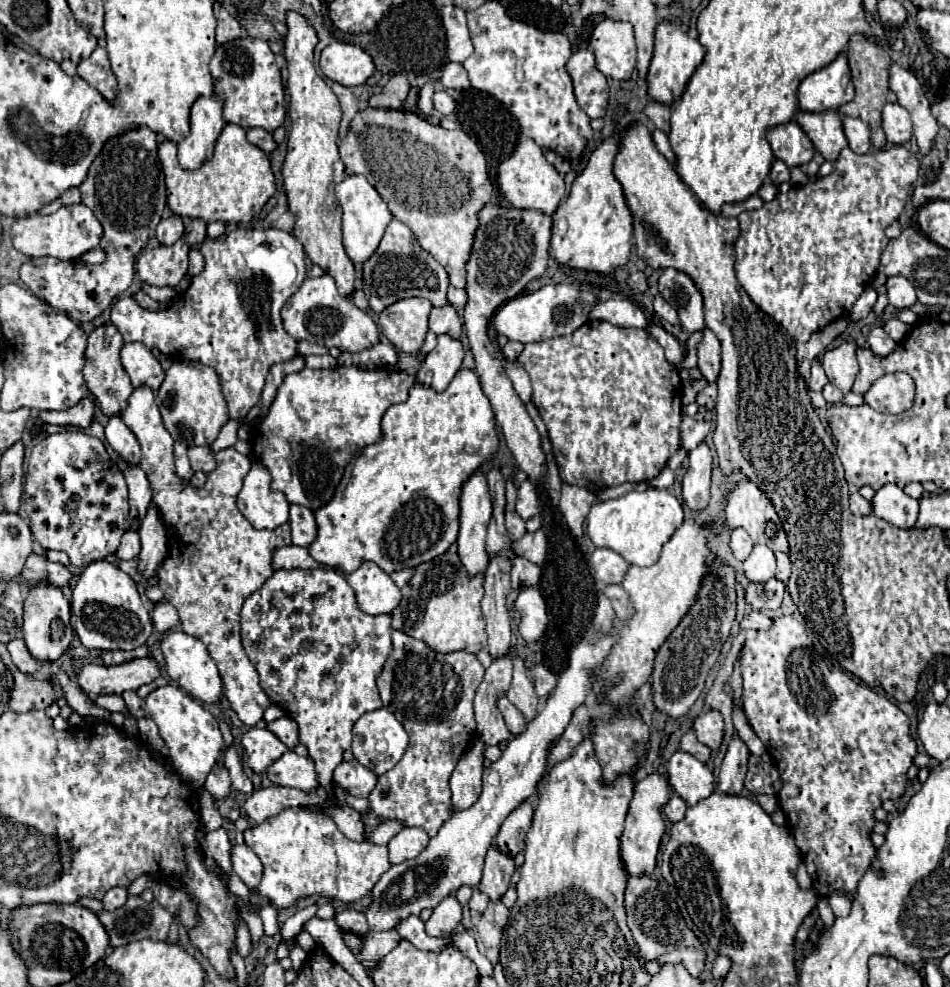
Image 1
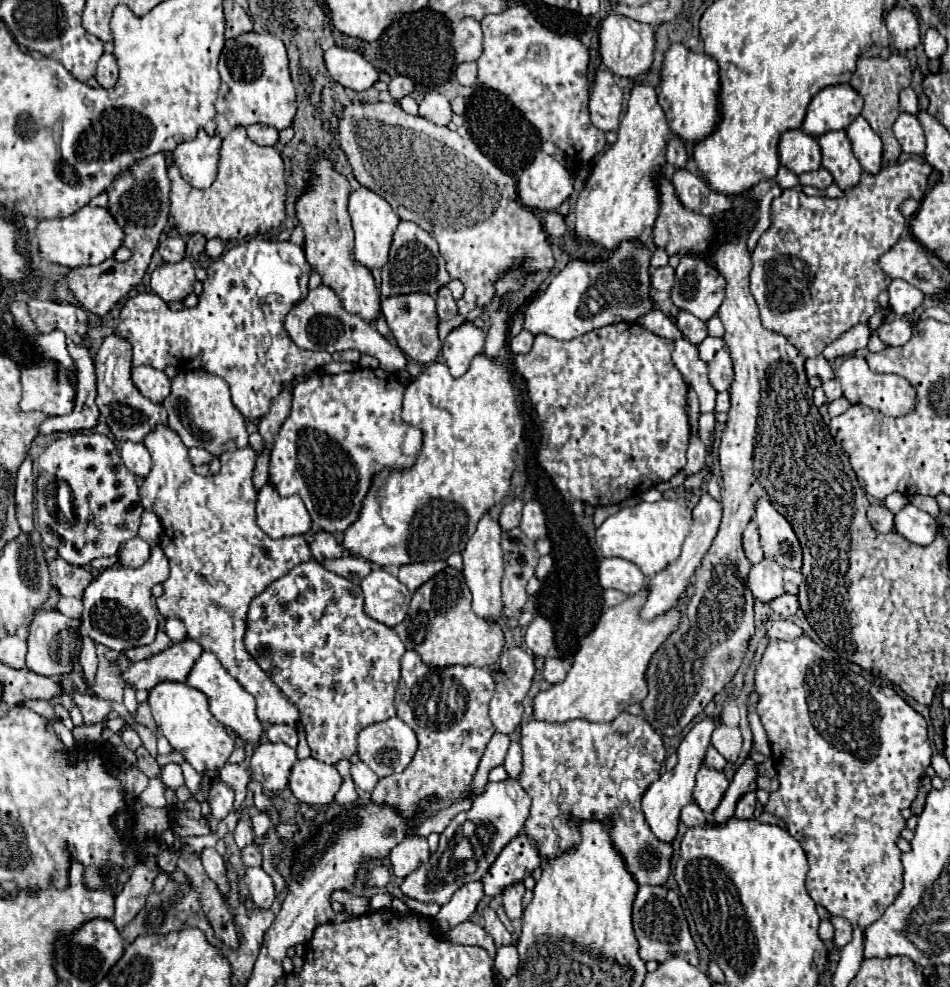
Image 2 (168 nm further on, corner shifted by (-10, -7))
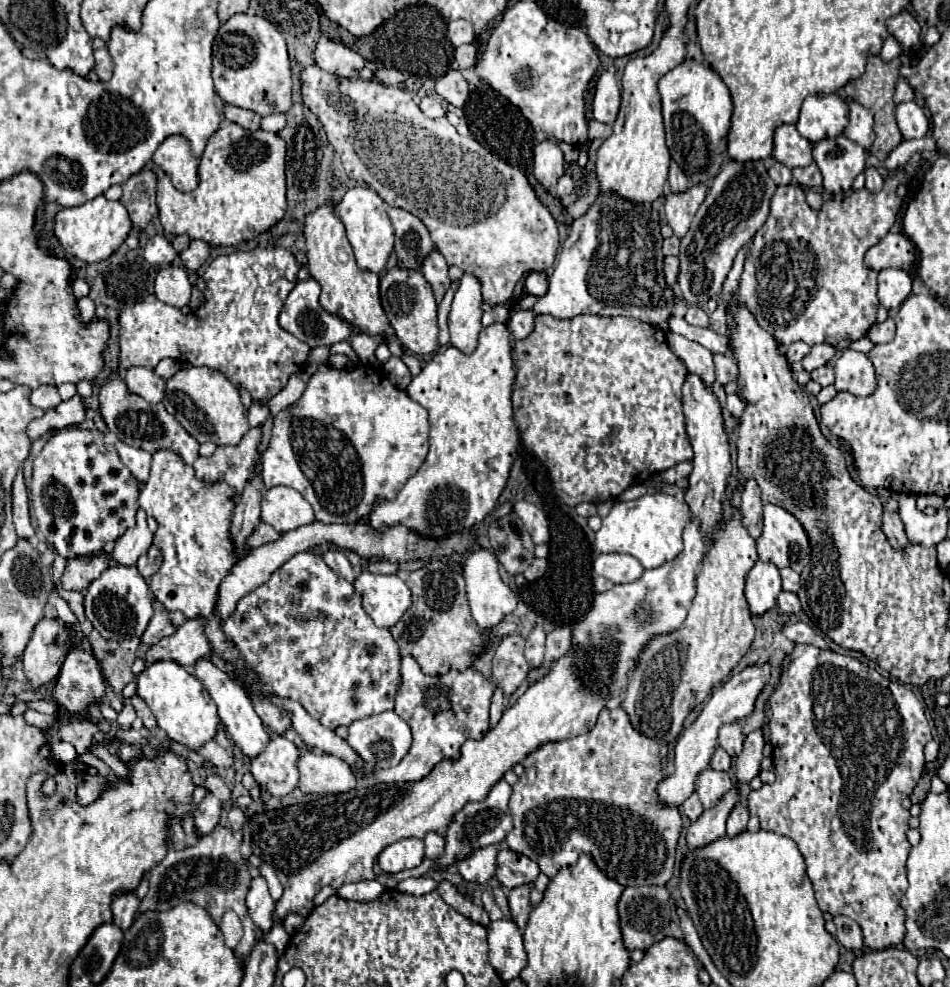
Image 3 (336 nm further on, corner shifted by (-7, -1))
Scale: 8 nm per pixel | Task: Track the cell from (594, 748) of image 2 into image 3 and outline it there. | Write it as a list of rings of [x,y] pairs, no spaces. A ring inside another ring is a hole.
[[[623,708],[617,710],[603,710],[599,714],[597,724],[585,732],[579,734],[575,738],[569,740],[561,740],[561,742],[545,742],[541,744],[535,752],[527,754],[523,760],[523,768],[525,774],[519,776],[519,782],[513,786],[513,796],[509,800],[509,810],[513,816],[513,830],[507,836],[507,846],[515,852],[521,852],[525,856],[529,856],[531,860],[535,860],[541,868],[543,874],[547,874],[549,878],[553,878],[557,874],[559,868],[563,866],[573,866],[577,862],[577,856],[581,852],[587,852],[595,858],[595,864],[609,876],[615,878],[619,884],[623,886],[651,886],[651,884],[665,884],[671,876],[673,876],[673,864],[675,864],[675,848],[677,848],[677,840],[681,834],[681,814],[677,808],[661,808],[657,804],[657,794],[655,794],[655,786],[659,784],[659,780],[663,778],[663,770],[661,770],[661,758],[659,758],[659,744],[651,738],[647,738],[645,734],[641,734],[639,730],[633,728],[627,712]]]

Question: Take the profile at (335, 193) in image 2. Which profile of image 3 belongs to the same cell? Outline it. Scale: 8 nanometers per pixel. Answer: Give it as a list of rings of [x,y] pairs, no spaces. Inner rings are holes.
[[[331,200],[305,216],[303,234],[307,240],[305,254],[309,274],[321,284],[321,306],[331,314],[353,322],[353,326],[359,326],[361,332],[367,332],[371,336],[385,334],[385,330],[389,328],[389,320],[379,302],[379,276],[367,270],[359,270],[359,266],[355,264],[353,248],[347,240],[345,226],[335,214],[335,206]]]

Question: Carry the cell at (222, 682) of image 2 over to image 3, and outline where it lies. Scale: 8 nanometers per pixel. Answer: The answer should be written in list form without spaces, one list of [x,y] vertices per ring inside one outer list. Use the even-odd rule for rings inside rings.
[[[207,656],[205,658],[199,658],[193,666],[193,674],[205,684],[205,688],[209,690],[211,698],[215,700],[217,704],[217,714],[221,718],[221,722],[225,724],[225,730],[231,734],[233,742],[241,748],[243,754],[255,758],[255,754],[261,754],[263,746],[269,742],[269,732],[265,730],[261,718],[257,716],[255,712],[255,706],[253,706],[253,700],[251,696],[235,682],[231,680],[231,676],[227,676],[223,670],[219,670]]]

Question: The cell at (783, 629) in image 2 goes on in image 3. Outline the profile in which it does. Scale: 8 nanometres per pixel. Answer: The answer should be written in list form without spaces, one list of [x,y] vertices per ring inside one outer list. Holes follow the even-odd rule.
[[[787,622],[787,624],[781,626],[781,632],[791,642],[797,642],[797,644],[813,644],[813,646],[819,646],[819,648],[827,648],[825,640],[821,636],[817,636],[805,622]]]

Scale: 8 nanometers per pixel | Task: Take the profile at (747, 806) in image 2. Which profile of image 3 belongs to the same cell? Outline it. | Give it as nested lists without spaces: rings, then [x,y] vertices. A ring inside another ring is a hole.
[[[735,806],[727,820],[727,834],[739,834],[739,830],[745,830],[747,820],[749,820],[747,806]]]

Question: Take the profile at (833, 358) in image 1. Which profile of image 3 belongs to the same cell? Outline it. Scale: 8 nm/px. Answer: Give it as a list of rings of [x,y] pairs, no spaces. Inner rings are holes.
[[[845,350],[835,362],[835,384],[837,390],[853,396],[869,396],[877,388],[877,374],[867,354]]]

